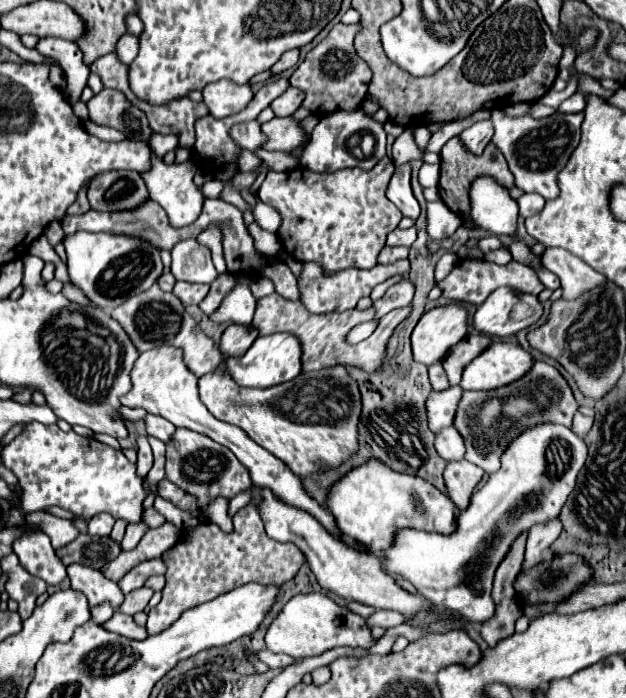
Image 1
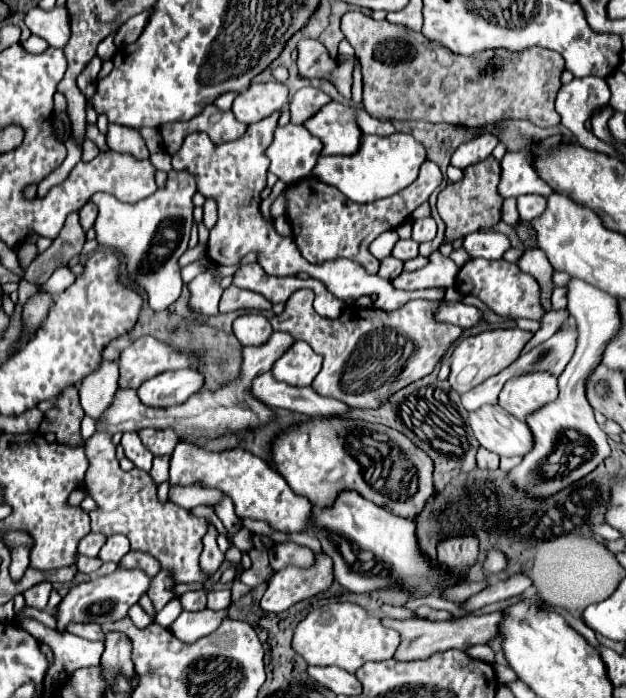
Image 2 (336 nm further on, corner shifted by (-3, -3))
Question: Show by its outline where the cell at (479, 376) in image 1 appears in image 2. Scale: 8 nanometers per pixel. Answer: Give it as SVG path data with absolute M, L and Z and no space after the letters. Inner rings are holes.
M535 371L535 373L523 373L517 377L511 377L497 399L497 405L511 413L517 419L523 419L531 411L537 411L543 407L543 403L553 401L557 395L557 383L555 377L547 371Z

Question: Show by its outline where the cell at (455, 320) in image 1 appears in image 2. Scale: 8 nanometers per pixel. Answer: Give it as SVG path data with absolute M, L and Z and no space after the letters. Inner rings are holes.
M495 329L495 331L483 331L479 335L471 335L467 339L461 339L455 343L453 353L451 353L451 373L447 377L451 389L457 393L469 391L483 379L499 373L507 365L511 365L517 357L523 345L531 339L533 333L521 331L521 329Z

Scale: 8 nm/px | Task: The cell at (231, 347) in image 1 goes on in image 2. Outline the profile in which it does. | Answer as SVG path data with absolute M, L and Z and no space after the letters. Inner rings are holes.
M247 313L247 315L239 315L235 319L233 333L239 339L239 343L243 347L247 347L247 345L263 345L271 337L273 329L271 329L267 317Z

